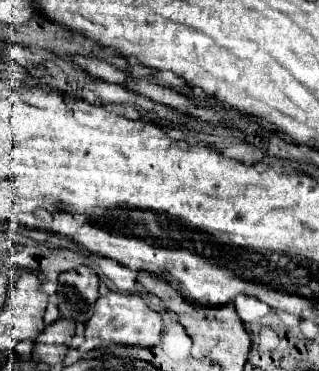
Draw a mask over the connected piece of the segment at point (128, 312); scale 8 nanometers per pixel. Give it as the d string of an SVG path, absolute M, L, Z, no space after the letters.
M108 291L106 295L98 297L94 305L94 315L84 327L84 341L80 345L82 351L100 349L108 343L128 343L128 345L142 345L142 347L154 347L160 343L162 333L162 315L154 309L150 309L140 295L128 295L118 291Z

